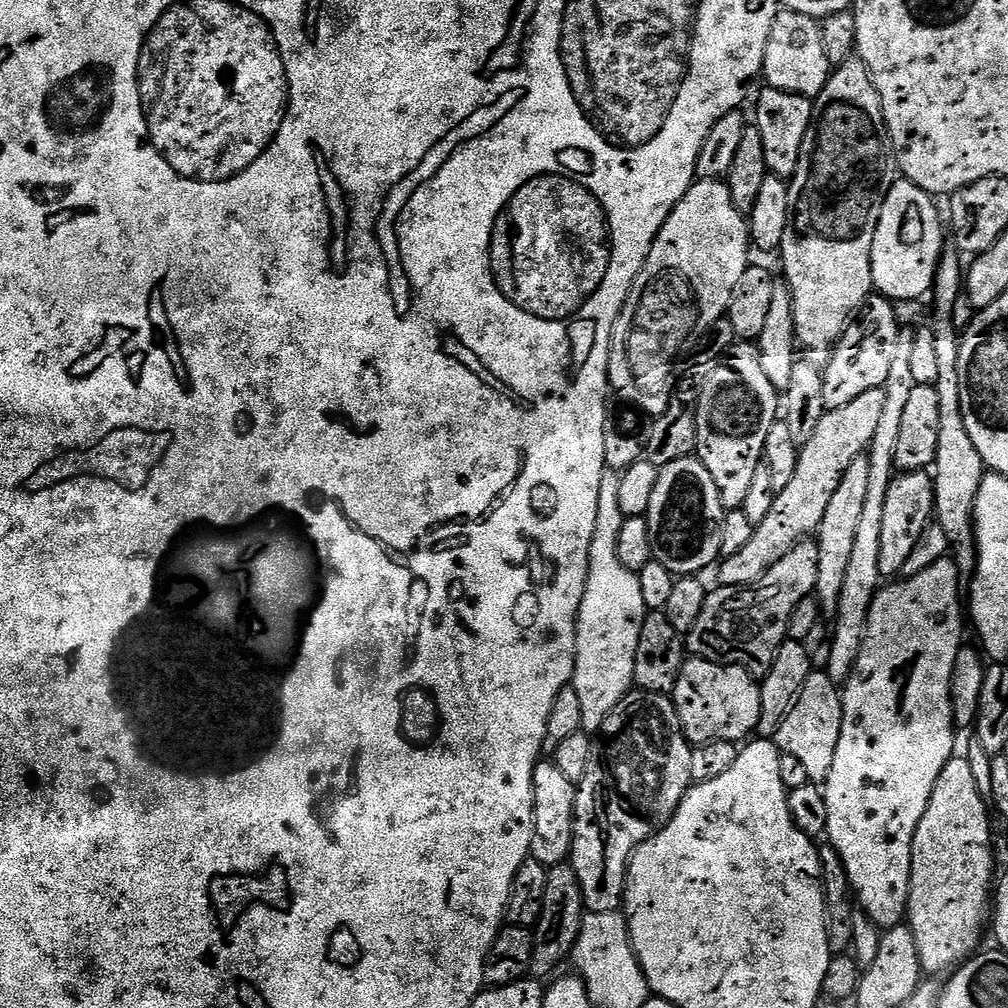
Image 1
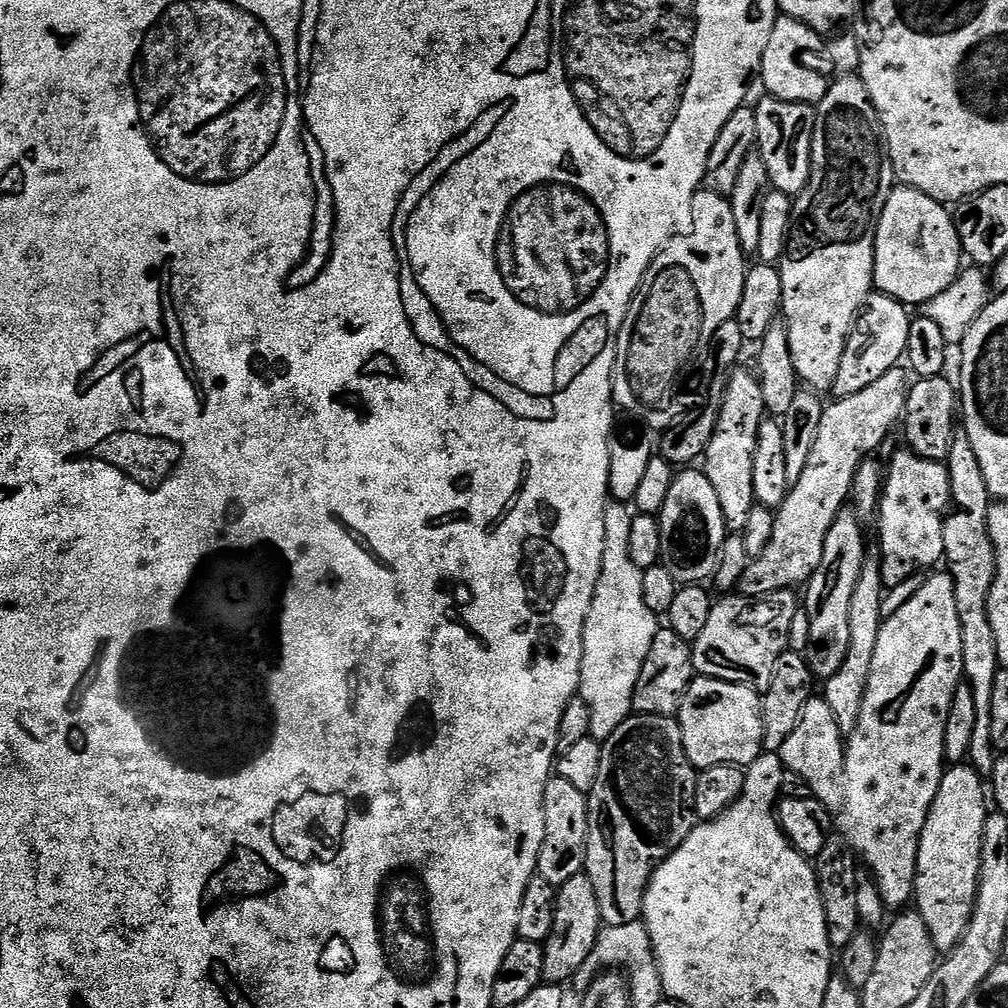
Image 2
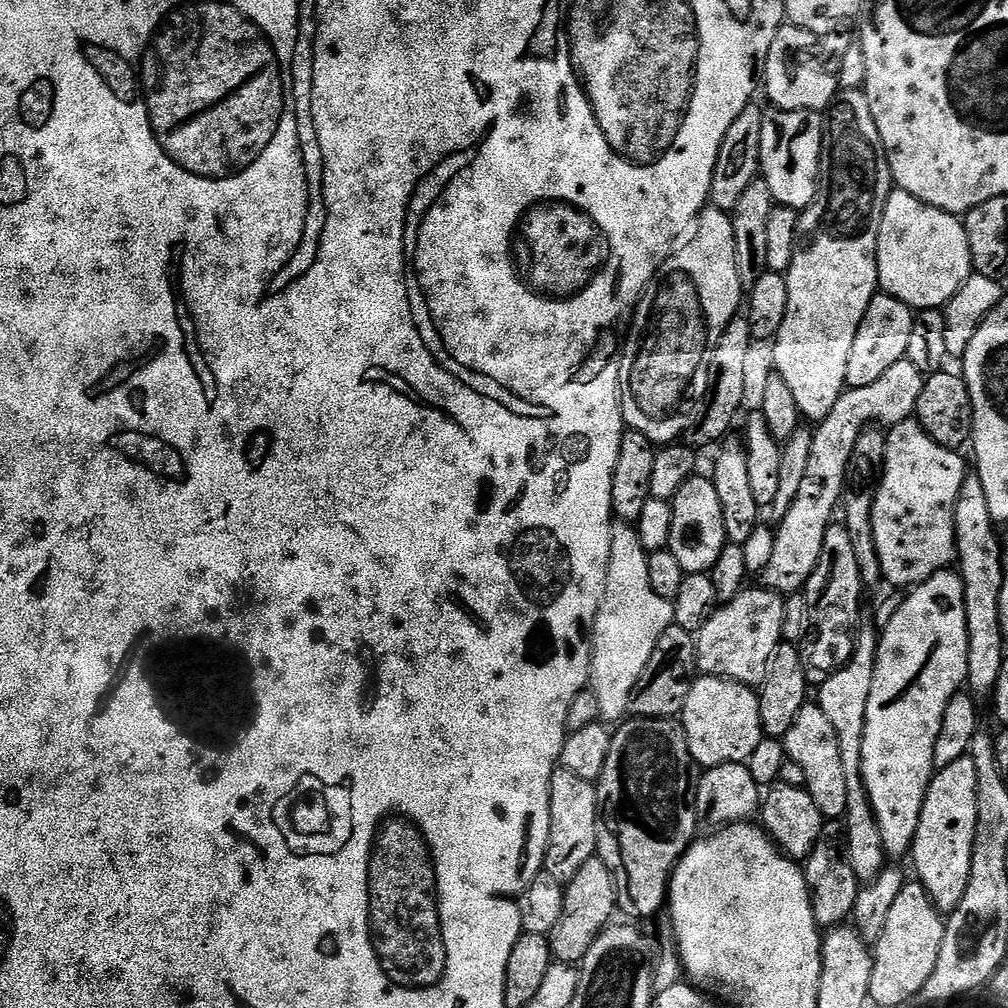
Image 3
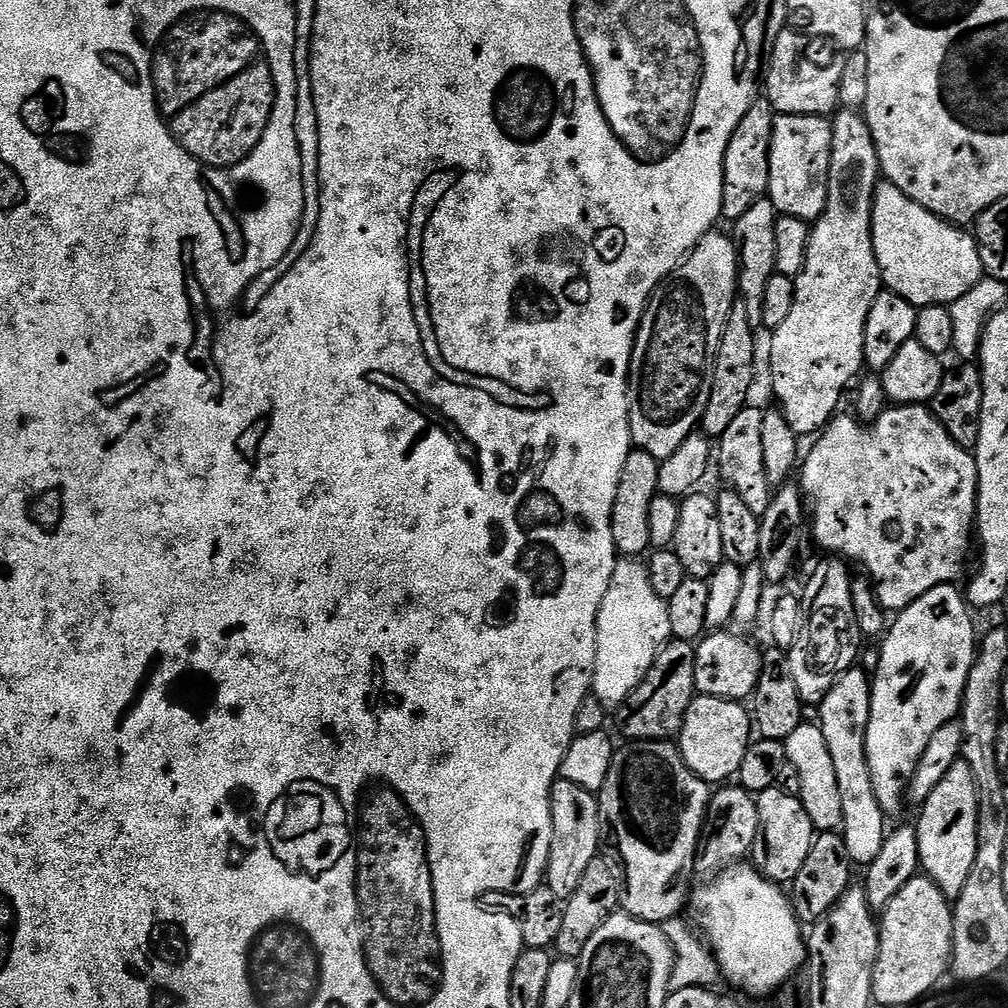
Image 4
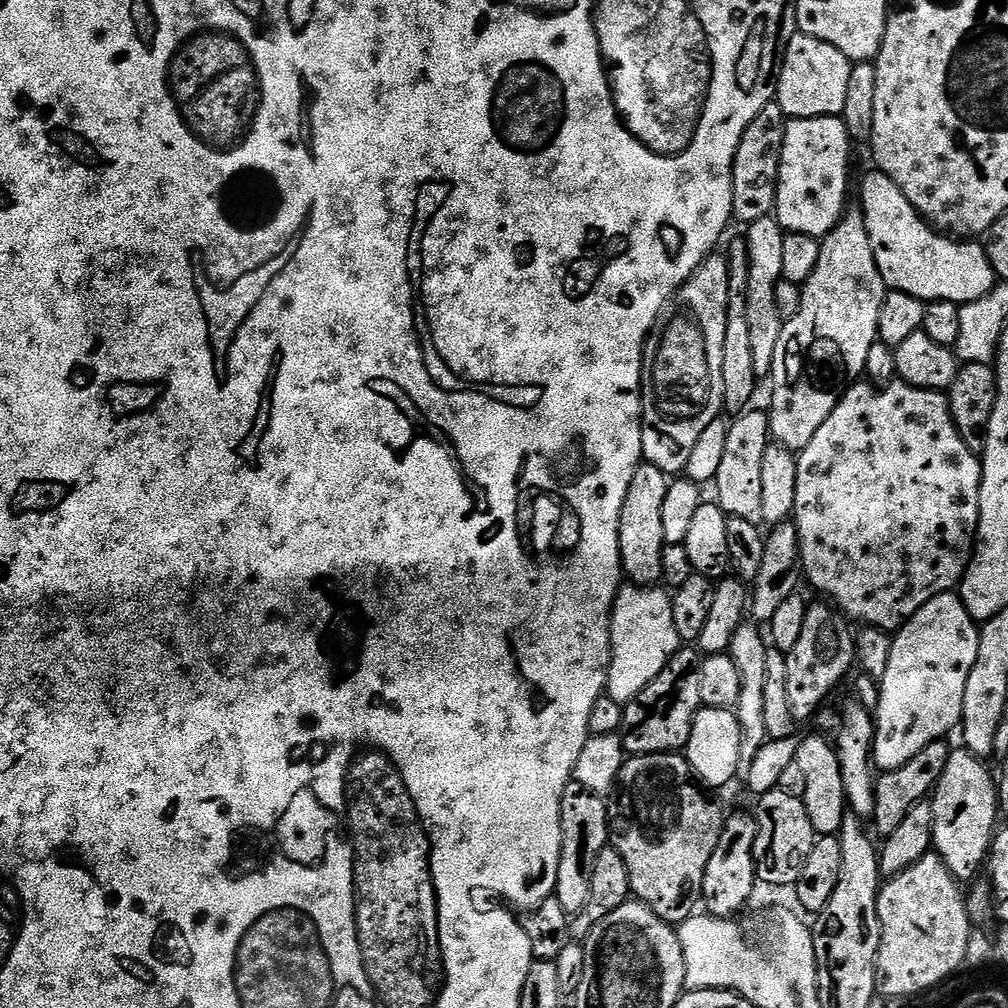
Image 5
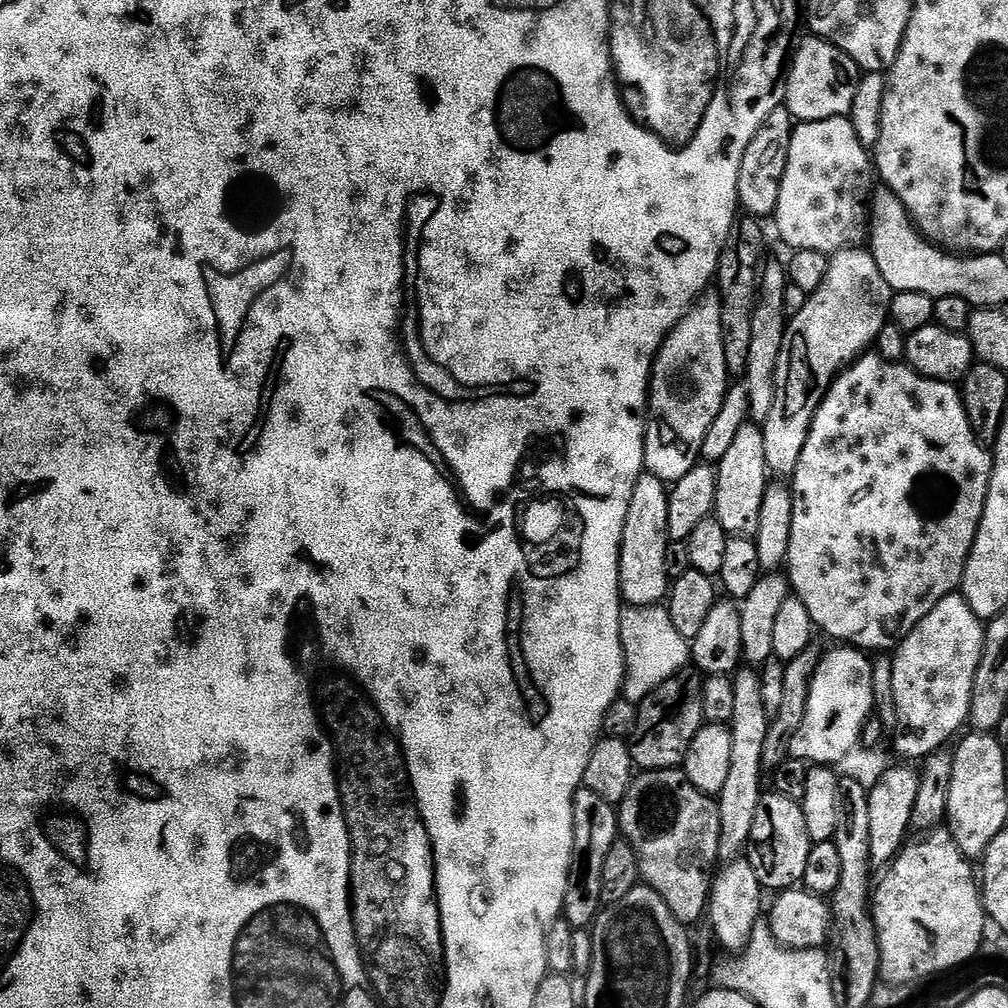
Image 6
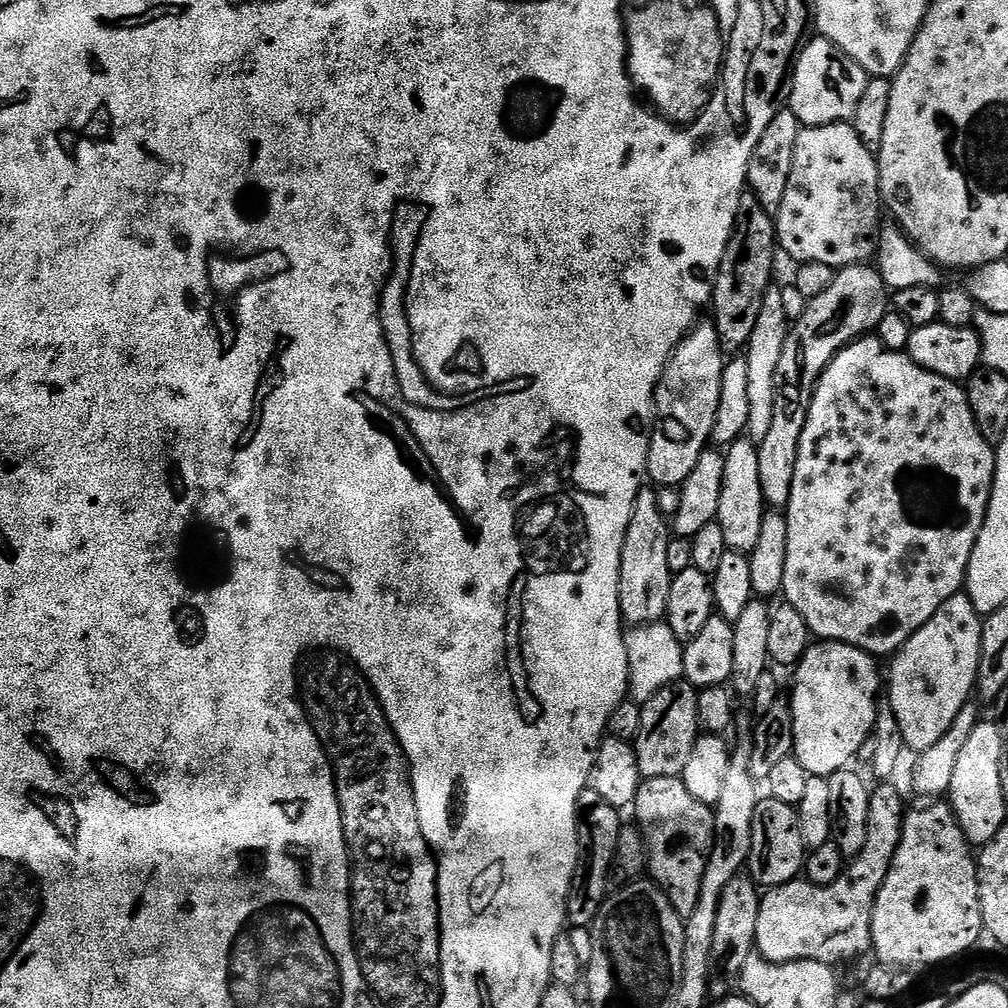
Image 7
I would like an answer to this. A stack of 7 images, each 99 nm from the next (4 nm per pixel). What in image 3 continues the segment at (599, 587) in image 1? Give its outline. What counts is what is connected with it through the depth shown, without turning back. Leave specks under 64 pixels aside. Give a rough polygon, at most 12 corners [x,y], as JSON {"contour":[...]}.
{"contour":[[613,527],[590,691],[626,716],[672,604],[635,527]]}

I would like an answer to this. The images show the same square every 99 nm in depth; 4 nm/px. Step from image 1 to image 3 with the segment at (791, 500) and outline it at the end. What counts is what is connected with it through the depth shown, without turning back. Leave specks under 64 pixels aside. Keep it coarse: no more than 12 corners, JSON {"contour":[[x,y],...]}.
{"contour":[[894,362],[845,390],[813,431],[806,478],[762,581],[803,593],[871,422],[915,413],[925,379]]}

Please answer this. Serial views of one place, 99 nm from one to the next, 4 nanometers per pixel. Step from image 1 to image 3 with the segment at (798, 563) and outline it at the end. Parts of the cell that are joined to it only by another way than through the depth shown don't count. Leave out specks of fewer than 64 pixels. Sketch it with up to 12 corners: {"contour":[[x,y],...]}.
{"contour":[[741,594],[695,637],[708,678],[759,686],[786,612]]}

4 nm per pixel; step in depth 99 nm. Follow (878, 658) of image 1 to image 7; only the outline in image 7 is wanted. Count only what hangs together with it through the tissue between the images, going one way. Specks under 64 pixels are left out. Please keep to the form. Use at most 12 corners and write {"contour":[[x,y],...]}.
{"contour":[[967,594],[886,672],[905,745],[930,750],[969,703],[981,613]]}

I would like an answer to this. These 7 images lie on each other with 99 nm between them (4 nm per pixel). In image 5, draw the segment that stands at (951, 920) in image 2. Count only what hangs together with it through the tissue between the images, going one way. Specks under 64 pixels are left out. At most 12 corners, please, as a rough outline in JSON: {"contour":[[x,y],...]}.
{"contour":[[949,751],[930,796],[932,843],[972,882],[998,828],[998,784],[981,757]]}

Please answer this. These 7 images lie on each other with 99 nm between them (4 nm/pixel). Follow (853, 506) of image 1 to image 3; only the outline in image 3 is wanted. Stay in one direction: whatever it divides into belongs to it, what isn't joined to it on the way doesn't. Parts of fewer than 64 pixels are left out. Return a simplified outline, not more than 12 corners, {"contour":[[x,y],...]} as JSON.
{"contour":[[843,523],[804,583],[804,679],[829,679],[856,649],[862,570]]}

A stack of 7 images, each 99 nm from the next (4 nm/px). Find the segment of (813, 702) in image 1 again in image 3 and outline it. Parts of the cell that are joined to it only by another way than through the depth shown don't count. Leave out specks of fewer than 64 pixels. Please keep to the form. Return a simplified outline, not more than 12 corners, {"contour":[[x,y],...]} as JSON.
{"contour":[[806,706],[782,737],[784,755],[825,821],[848,808],[832,728]]}

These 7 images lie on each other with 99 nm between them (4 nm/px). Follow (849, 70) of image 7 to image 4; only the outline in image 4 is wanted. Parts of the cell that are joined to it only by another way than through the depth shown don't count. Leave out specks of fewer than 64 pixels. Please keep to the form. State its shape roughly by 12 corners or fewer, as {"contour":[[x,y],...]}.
{"contour":[[778,34],[766,98],[781,116],[831,117],[842,63],[807,60],[805,37]]}

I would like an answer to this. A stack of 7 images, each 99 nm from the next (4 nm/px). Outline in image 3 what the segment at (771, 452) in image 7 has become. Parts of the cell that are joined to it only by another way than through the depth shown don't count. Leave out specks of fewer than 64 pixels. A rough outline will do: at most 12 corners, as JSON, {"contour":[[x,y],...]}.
{"contour":[[859,88],[826,112],[771,345],[805,421],[846,390],[893,188]]}

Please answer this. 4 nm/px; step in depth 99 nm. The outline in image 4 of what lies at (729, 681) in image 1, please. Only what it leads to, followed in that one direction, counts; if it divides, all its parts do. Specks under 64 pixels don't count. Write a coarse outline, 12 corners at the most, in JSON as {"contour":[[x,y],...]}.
{"contour":[[697,695],[678,737],[693,776],[720,786],[745,767],[754,720]]}

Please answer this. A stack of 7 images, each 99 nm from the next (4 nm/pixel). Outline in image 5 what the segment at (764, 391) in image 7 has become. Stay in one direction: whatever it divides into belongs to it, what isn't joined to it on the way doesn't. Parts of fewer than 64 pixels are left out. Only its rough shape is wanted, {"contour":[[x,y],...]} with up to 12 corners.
{"contour":[[747,225],[746,323],[757,377],[771,373],[778,310],[785,230]]}

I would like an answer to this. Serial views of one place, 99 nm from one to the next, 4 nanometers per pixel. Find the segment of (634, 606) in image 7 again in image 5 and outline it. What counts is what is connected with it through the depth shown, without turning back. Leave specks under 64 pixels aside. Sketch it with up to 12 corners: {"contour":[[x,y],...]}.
{"contour":[[634,470],[618,526],[629,581],[662,577],[669,473]]}

